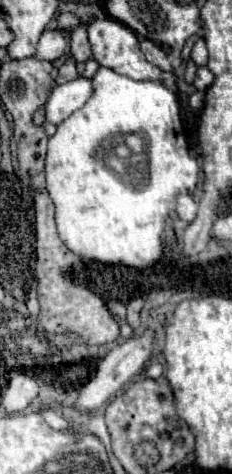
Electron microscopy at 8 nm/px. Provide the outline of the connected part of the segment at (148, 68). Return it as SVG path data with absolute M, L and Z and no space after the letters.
M92 17L86 21L86 31L88 31L88 39L92 45L92 57L98 65L104 65L120 75L132 77L132 79L152 79L152 81L166 81L166 85L170 85L170 89L176 91L174 87L174 75L172 73L164 73L158 67L150 65L144 59L144 53L140 51L140 43L134 31L130 31L126 25L118 23L111 18L98 19Z

